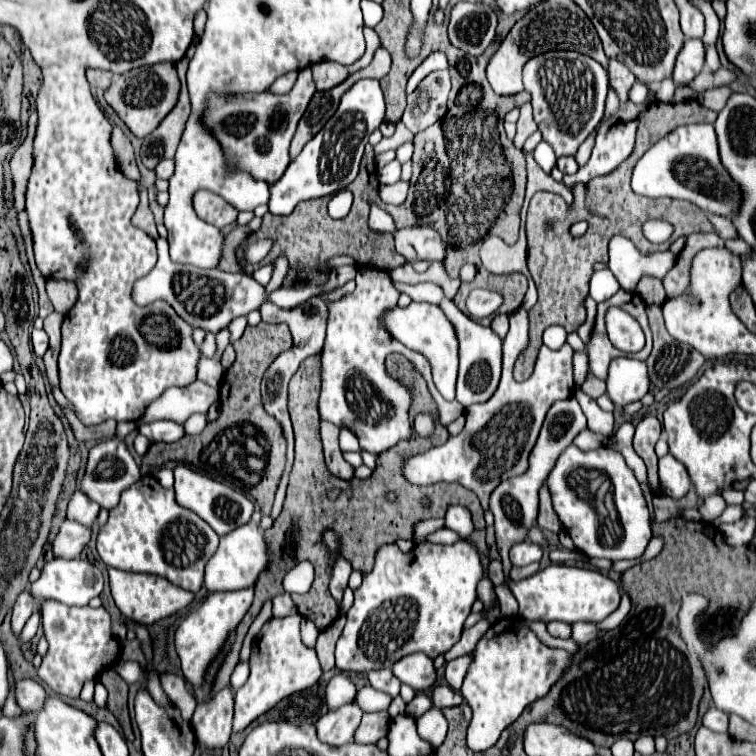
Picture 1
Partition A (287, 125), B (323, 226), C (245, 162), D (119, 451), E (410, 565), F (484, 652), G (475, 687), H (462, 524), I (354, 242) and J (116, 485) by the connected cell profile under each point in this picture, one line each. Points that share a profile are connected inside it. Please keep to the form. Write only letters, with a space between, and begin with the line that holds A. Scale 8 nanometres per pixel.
A C
B I
D J
E
F G
H

